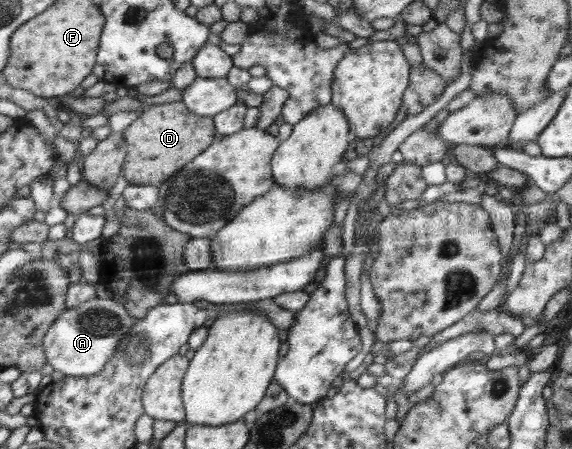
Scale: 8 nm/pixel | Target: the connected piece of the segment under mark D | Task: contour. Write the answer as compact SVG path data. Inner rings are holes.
M183 101L148 106L122 133L128 142L123 176L133 185L156 187L203 153L215 140L213 118L193 114Z

